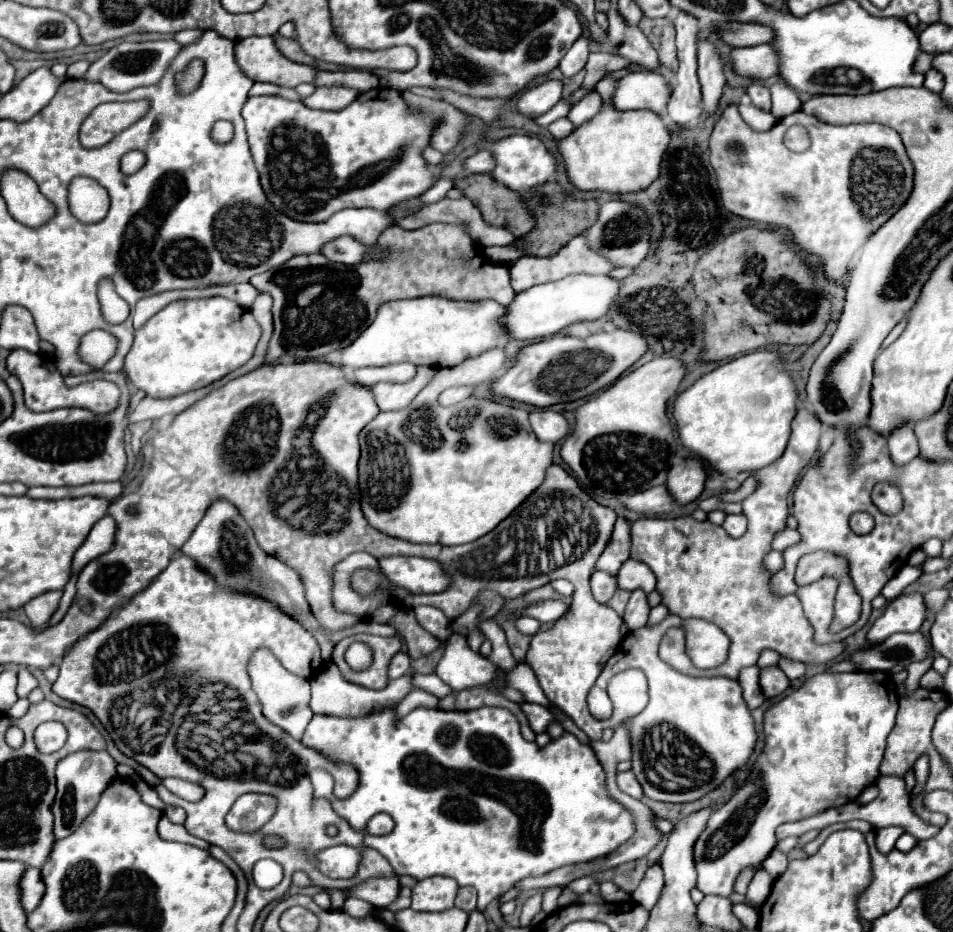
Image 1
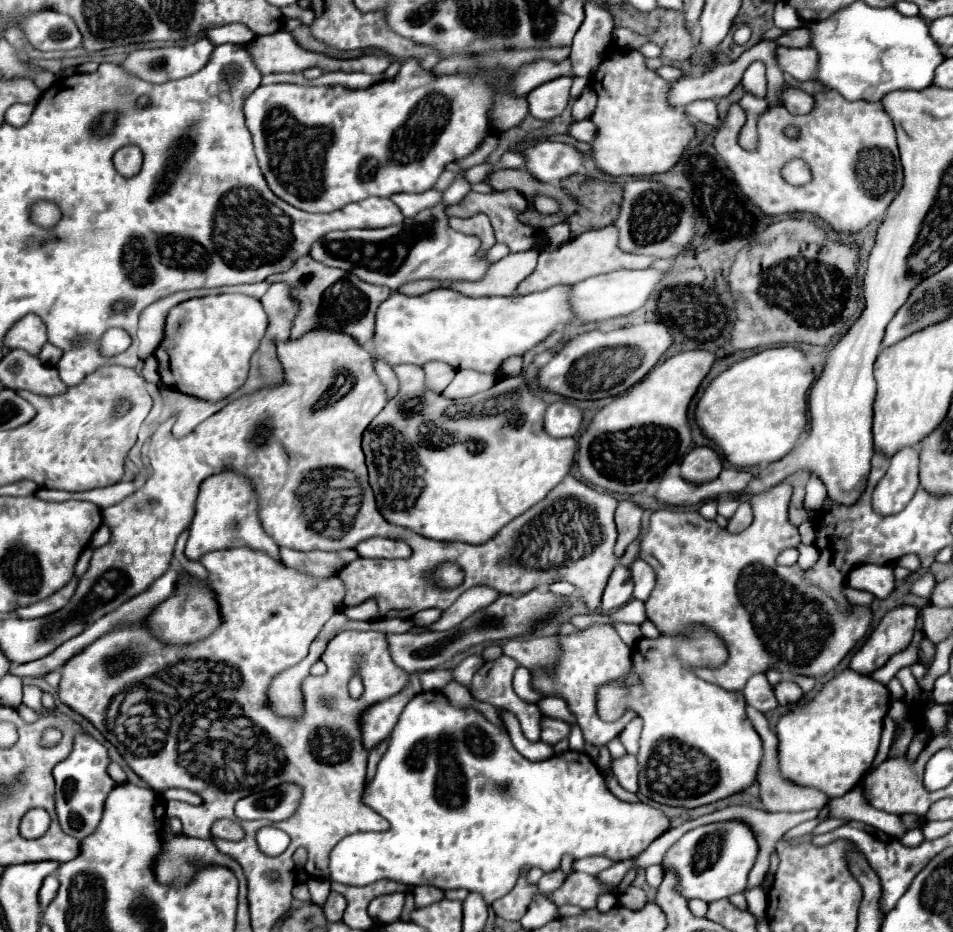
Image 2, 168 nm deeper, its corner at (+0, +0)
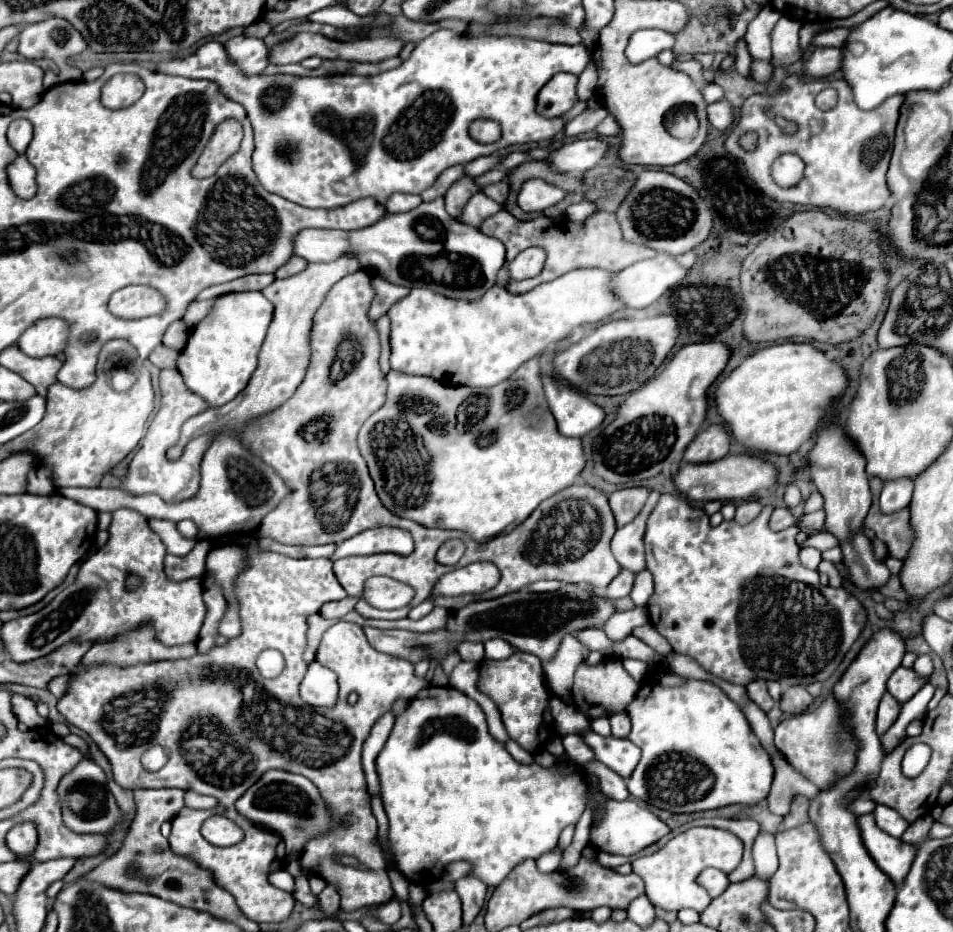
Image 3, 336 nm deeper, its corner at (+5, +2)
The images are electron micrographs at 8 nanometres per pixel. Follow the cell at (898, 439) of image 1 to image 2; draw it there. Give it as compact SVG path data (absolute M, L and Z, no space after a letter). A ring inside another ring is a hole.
M904 448L890 460L886 476L876 486L872 506L882 516L898 514L918 490L918 452Z

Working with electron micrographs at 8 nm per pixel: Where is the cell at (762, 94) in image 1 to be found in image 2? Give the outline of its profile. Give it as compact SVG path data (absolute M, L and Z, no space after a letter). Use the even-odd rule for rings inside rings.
M752 62L742 78L744 90L756 94L756 96L766 96L766 68L762 62Z

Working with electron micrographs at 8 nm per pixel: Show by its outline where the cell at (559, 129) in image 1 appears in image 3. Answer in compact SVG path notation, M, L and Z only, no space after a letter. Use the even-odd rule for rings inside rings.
M607 116L607 118L595 128L595 132L597 132L599 136L617 136L617 134L619 134L619 124L615 122L615 118Z

